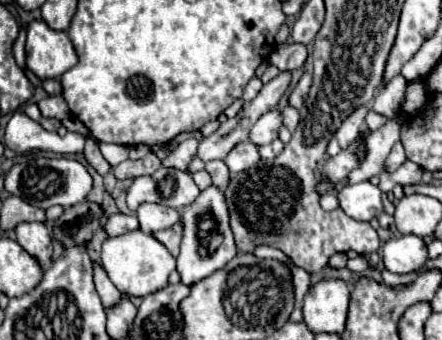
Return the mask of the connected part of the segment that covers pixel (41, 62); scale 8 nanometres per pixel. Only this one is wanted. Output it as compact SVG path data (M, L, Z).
M33 21L27 29L27 67L41 79L59 79L77 63L77 53L67 33L53 31L45 21Z

